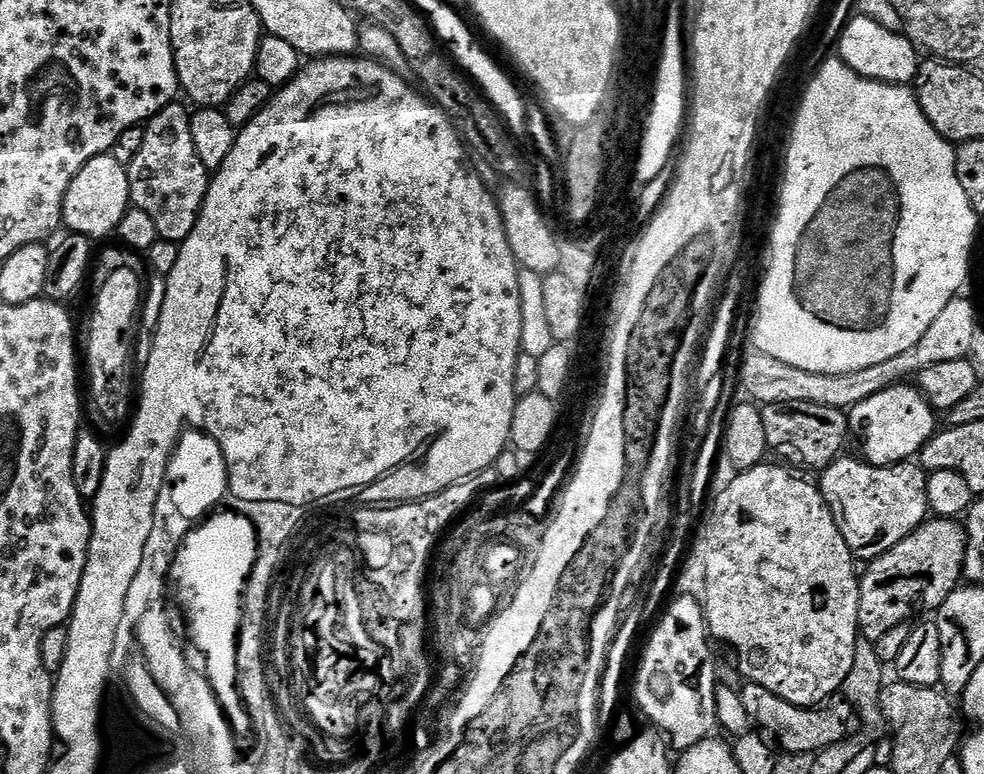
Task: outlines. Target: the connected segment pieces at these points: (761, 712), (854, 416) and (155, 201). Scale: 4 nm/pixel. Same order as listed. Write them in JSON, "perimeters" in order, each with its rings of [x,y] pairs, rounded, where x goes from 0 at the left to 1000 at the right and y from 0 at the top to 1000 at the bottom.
{"perimeters":[[[[763,881],[757,882],[753,890],[754,912],[758,912],[758,922],[762,922],[765,937],[777,952],[793,960],[792,970],[799,972],[834,972],[836,966],[848,964],[863,950],[862,929],[867,929],[868,916],[865,910],[855,908],[855,915],[830,912],[828,915],[812,915],[795,902],[791,897],[783,897],[778,886],[770,886]]],[[[926,495],[911,496],[880,519],[872,519],[862,534],[862,550],[867,565],[874,567],[877,593],[889,605],[902,605],[934,590],[937,576],[953,557],[952,534],[941,519],[934,501]]],[[[183,132],[169,136],[160,150],[145,161],[144,189],[140,189],[140,199],[136,199],[134,208],[128,213],[134,252],[133,267],[144,271],[144,276],[149,276],[157,286],[157,297],[165,310],[185,313],[195,301],[211,249],[213,220],[205,214],[205,204],[201,204],[201,194],[197,194],[197,178],[193,174],[194,156],[192,141],[187,141]]]]}

